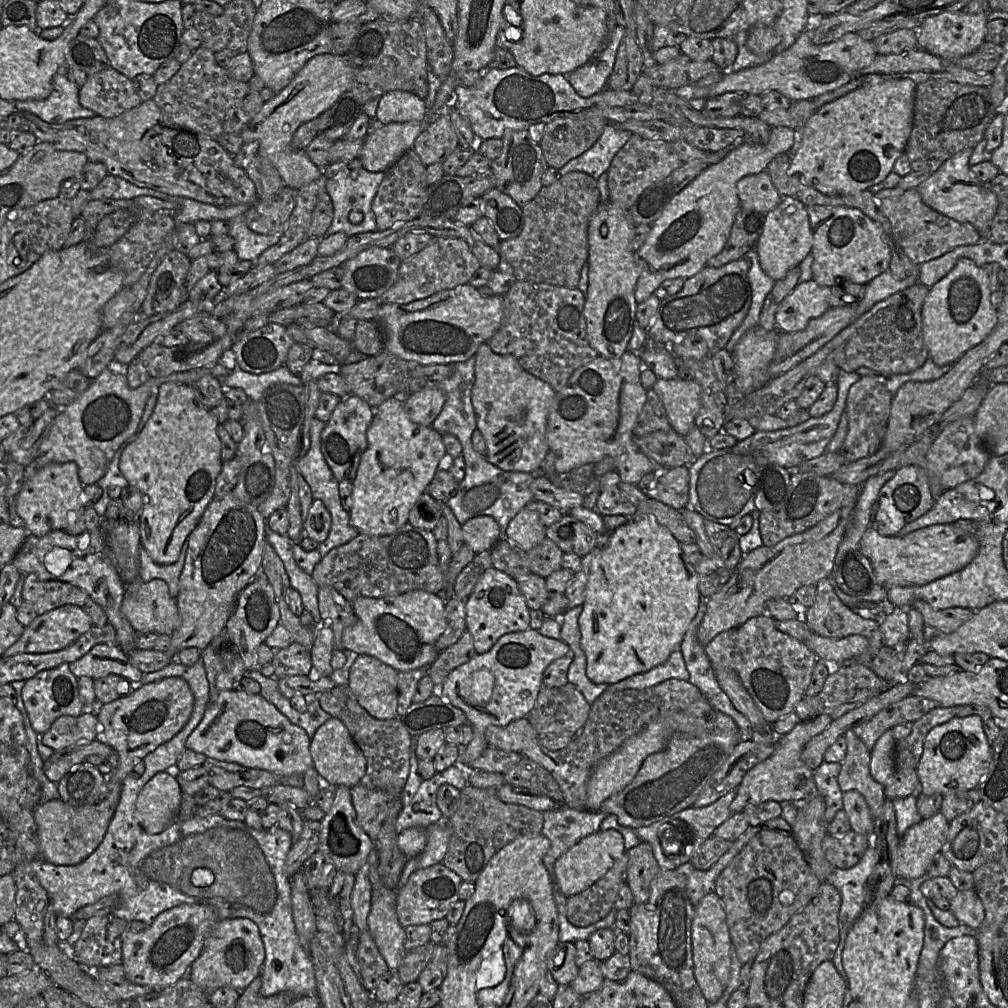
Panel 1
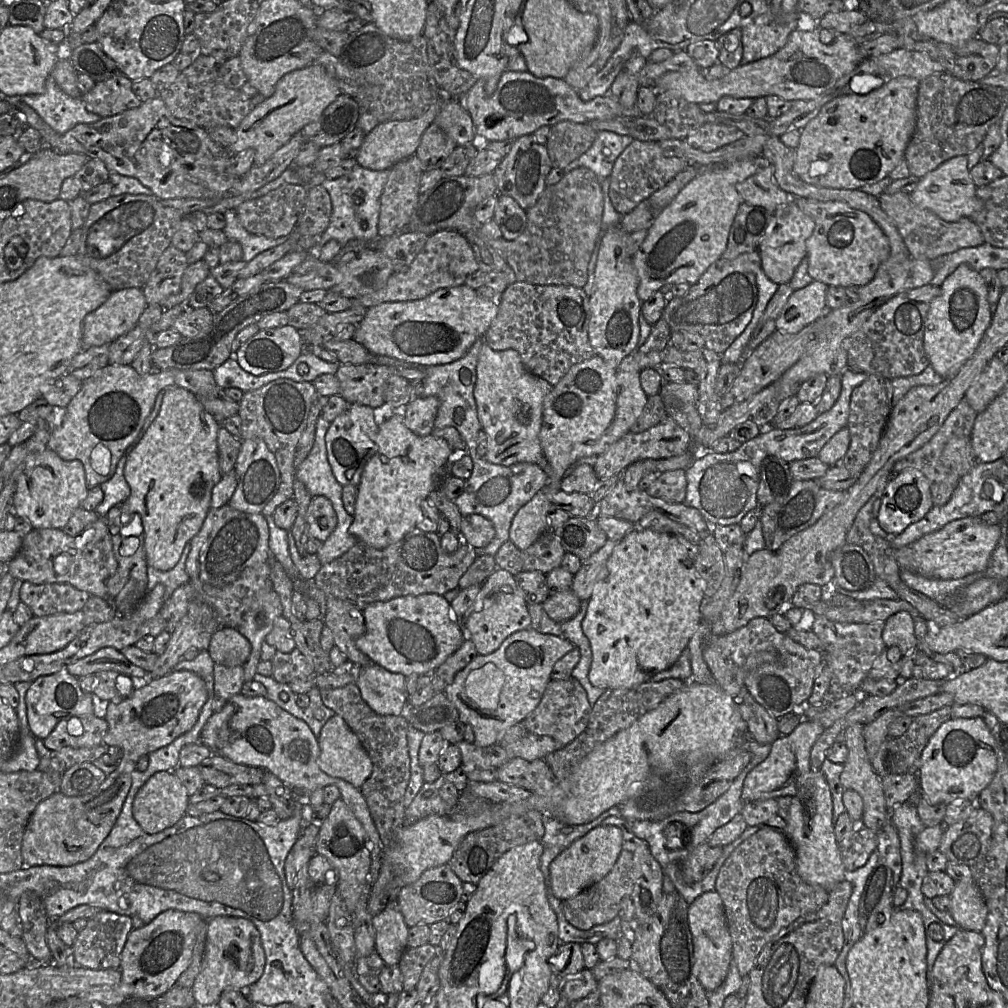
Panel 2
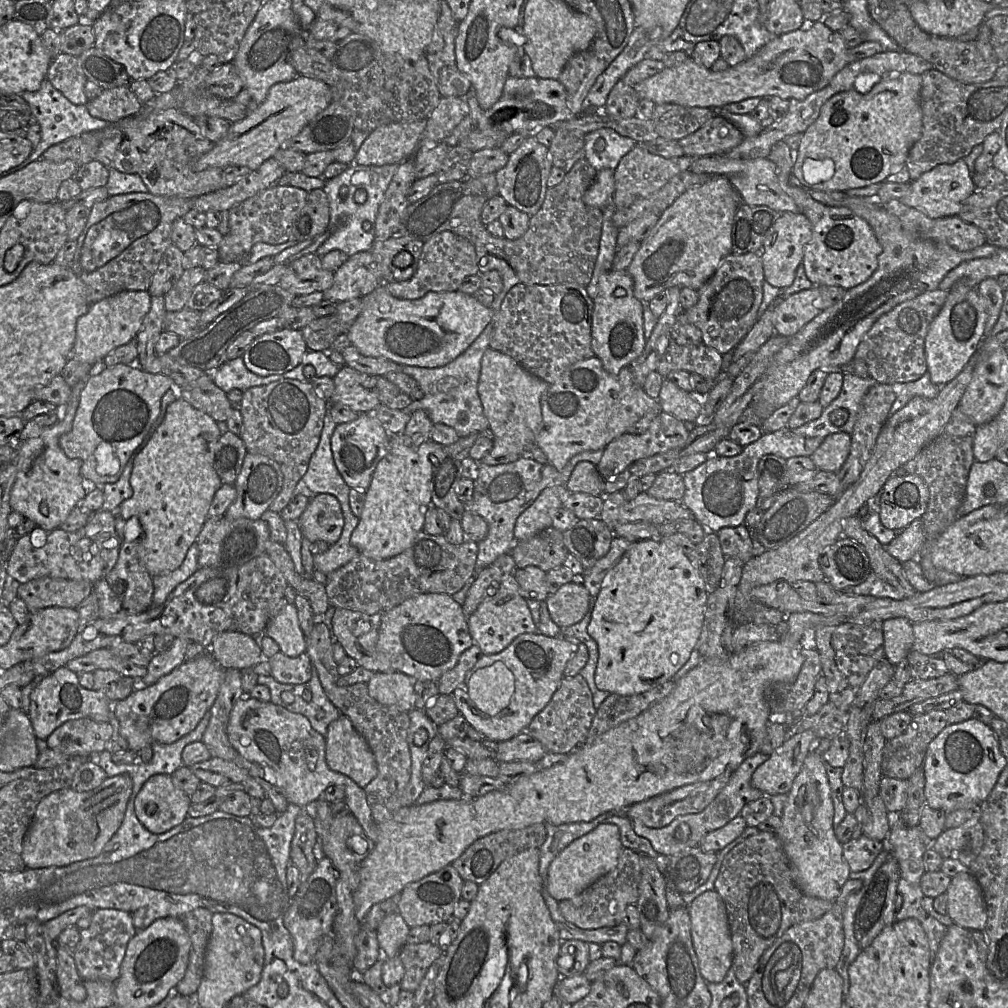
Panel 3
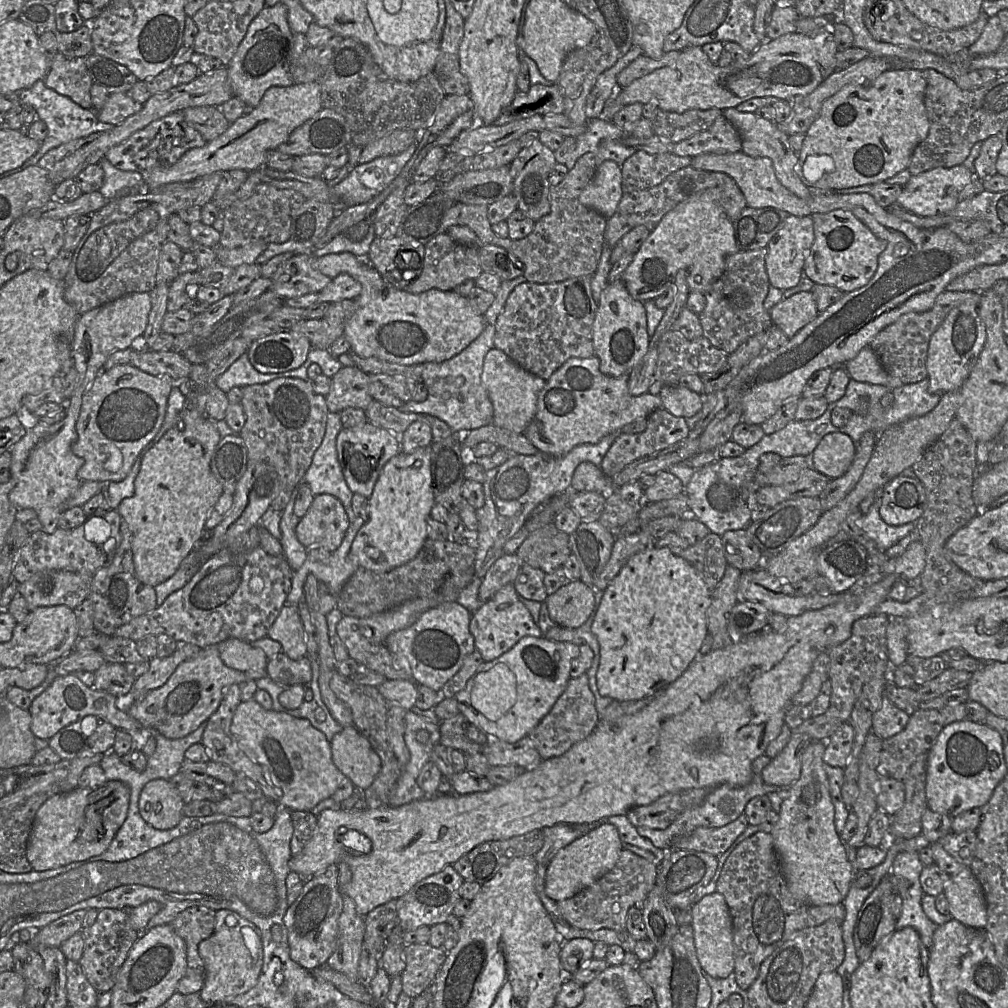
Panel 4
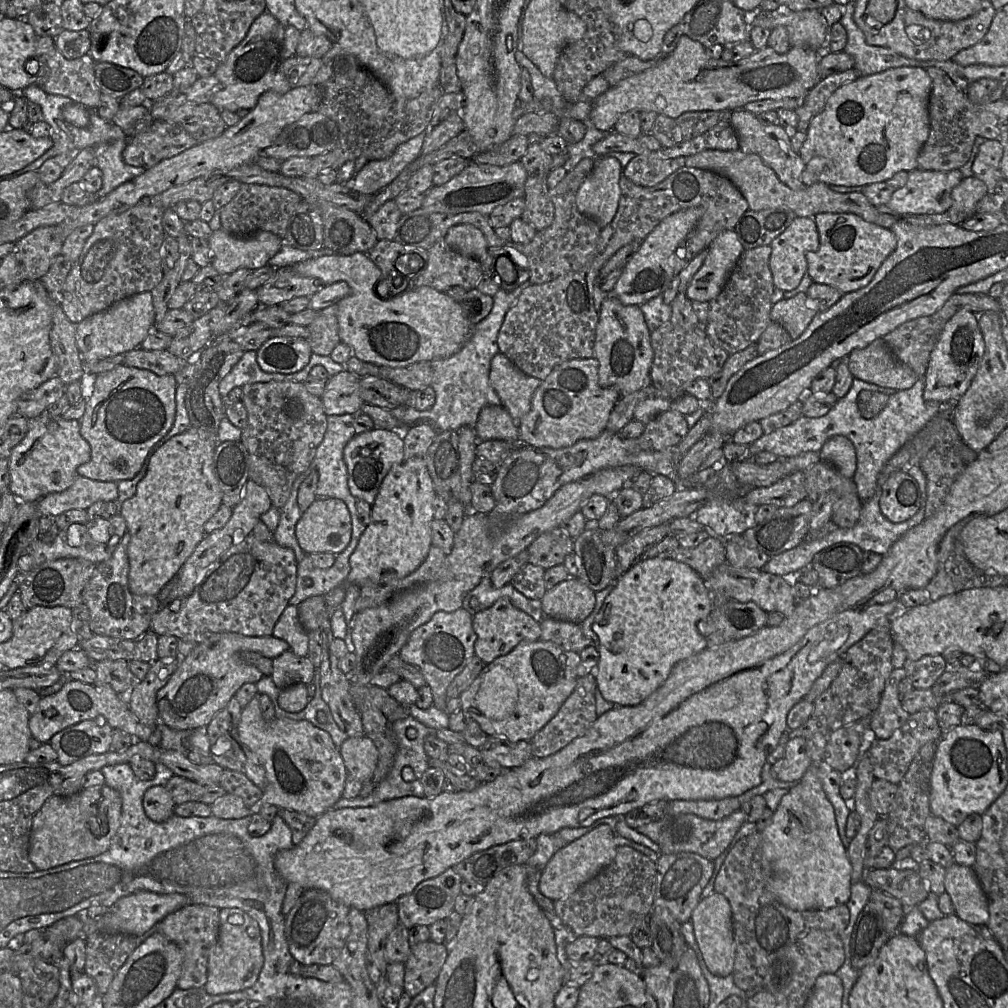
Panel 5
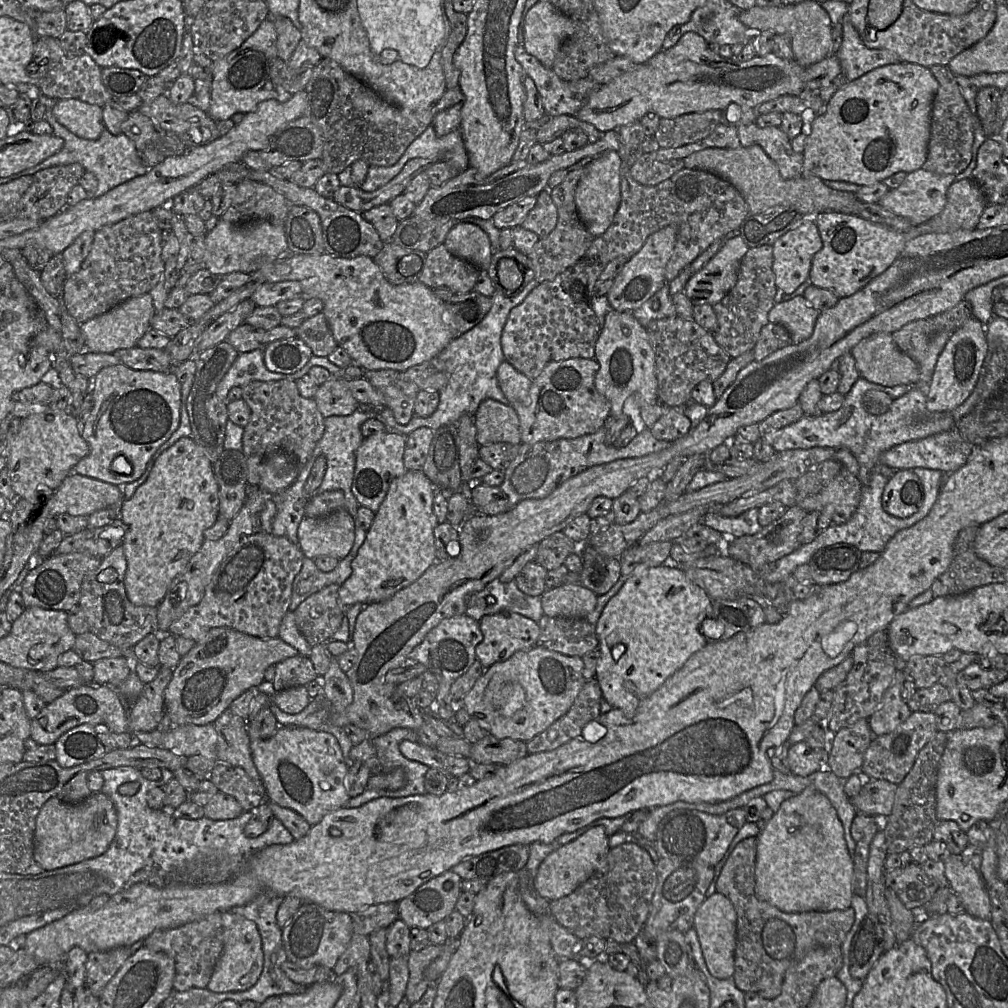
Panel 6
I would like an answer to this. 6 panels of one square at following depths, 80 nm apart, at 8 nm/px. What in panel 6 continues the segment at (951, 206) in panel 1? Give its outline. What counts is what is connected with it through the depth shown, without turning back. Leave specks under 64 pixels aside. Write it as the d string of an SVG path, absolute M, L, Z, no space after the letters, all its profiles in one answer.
M918 169L908 173L903 183L895 189L890 189L878 203L917 226L942 212L947 202L947 191L955 182L955 178L954 174L940 175Z

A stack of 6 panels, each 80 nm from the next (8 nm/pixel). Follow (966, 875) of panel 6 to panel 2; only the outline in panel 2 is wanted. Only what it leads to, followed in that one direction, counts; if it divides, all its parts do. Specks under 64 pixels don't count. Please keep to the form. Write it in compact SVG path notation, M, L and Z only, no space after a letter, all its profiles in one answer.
M972 877L955 882L950 896L949 913L959 928L981 932L987 917L987 906Z

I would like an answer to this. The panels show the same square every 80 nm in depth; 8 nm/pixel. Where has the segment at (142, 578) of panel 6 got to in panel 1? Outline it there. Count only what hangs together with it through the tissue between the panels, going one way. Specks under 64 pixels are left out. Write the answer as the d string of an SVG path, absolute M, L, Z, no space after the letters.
M164 383L158 389L157 402L149 420L137 438L122 452L119 468L128 481L128 490L142 496L142 506L135 513L141 544L157 564L169 565L178 561L183 543L214 498L216 479L222 469L218 425L217 418L202 405L191 385Z

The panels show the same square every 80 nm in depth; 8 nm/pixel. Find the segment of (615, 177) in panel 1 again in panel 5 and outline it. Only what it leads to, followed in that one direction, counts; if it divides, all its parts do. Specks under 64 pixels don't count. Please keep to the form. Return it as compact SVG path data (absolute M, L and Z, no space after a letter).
M659 151L636 155L625 168L623 174L634 184L653 187L668 176L683 168L686 157L666 158Z

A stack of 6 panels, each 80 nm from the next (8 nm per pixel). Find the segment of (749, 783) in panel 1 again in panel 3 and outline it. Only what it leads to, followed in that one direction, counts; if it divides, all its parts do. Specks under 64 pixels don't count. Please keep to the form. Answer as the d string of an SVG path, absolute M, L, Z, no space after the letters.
M811 730L788 735L783 744L756 768L751 786L760 790L763 796L788 794L816 742L817 737Z

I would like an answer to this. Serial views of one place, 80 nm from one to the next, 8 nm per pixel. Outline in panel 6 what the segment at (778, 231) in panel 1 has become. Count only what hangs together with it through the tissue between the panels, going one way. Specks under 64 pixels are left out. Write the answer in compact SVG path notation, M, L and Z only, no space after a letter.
M803 217L797 227L778 238L772 247L776 287L791 294L809 279L813 256L822 248L814 219Z

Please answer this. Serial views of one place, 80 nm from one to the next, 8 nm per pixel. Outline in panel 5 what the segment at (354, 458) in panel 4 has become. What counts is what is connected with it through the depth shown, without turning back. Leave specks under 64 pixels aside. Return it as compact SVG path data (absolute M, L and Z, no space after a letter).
M377 428L356 434L345 446L344 461L348 470L348 487L351 494L373 505L384 477L404 459L404 441L401 433Z

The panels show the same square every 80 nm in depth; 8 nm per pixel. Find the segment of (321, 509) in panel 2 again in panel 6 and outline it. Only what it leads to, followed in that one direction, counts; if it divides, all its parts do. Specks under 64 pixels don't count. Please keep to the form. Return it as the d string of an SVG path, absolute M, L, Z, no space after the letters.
M346 508L324 517L304 516L298 527L299 547L310 559L322 555L342 559L350 552L354 539L355 522Z

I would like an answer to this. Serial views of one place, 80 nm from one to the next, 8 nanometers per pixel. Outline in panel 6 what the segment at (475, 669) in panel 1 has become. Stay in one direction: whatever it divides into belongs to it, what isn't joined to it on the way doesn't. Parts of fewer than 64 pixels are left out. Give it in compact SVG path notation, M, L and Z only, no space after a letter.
M534 645L514 653L506 661L485 668L472 689L462 698L462 707L488 734L498 739L528 742L571 708L587 681L583 677L583 669L581 657L566 656Z

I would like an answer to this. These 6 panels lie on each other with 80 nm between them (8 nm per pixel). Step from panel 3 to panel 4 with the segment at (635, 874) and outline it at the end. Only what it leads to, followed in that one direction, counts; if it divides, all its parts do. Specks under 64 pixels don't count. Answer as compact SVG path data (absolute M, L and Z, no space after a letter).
M623 848L616 865L592 885L584 888L575 896L557 902L562 917L572 926L595 931L603 928L621 931L626 928L628 910L631 907L642 909L649 892L656 885L658 866Z

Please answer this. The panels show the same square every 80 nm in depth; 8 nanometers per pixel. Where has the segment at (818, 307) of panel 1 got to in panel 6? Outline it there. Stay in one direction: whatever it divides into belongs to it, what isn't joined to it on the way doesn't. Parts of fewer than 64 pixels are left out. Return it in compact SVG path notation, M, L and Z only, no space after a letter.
M802 295L774 304L768 313L768 320L785 326L793 344L799 344L813 334L819 313Z

